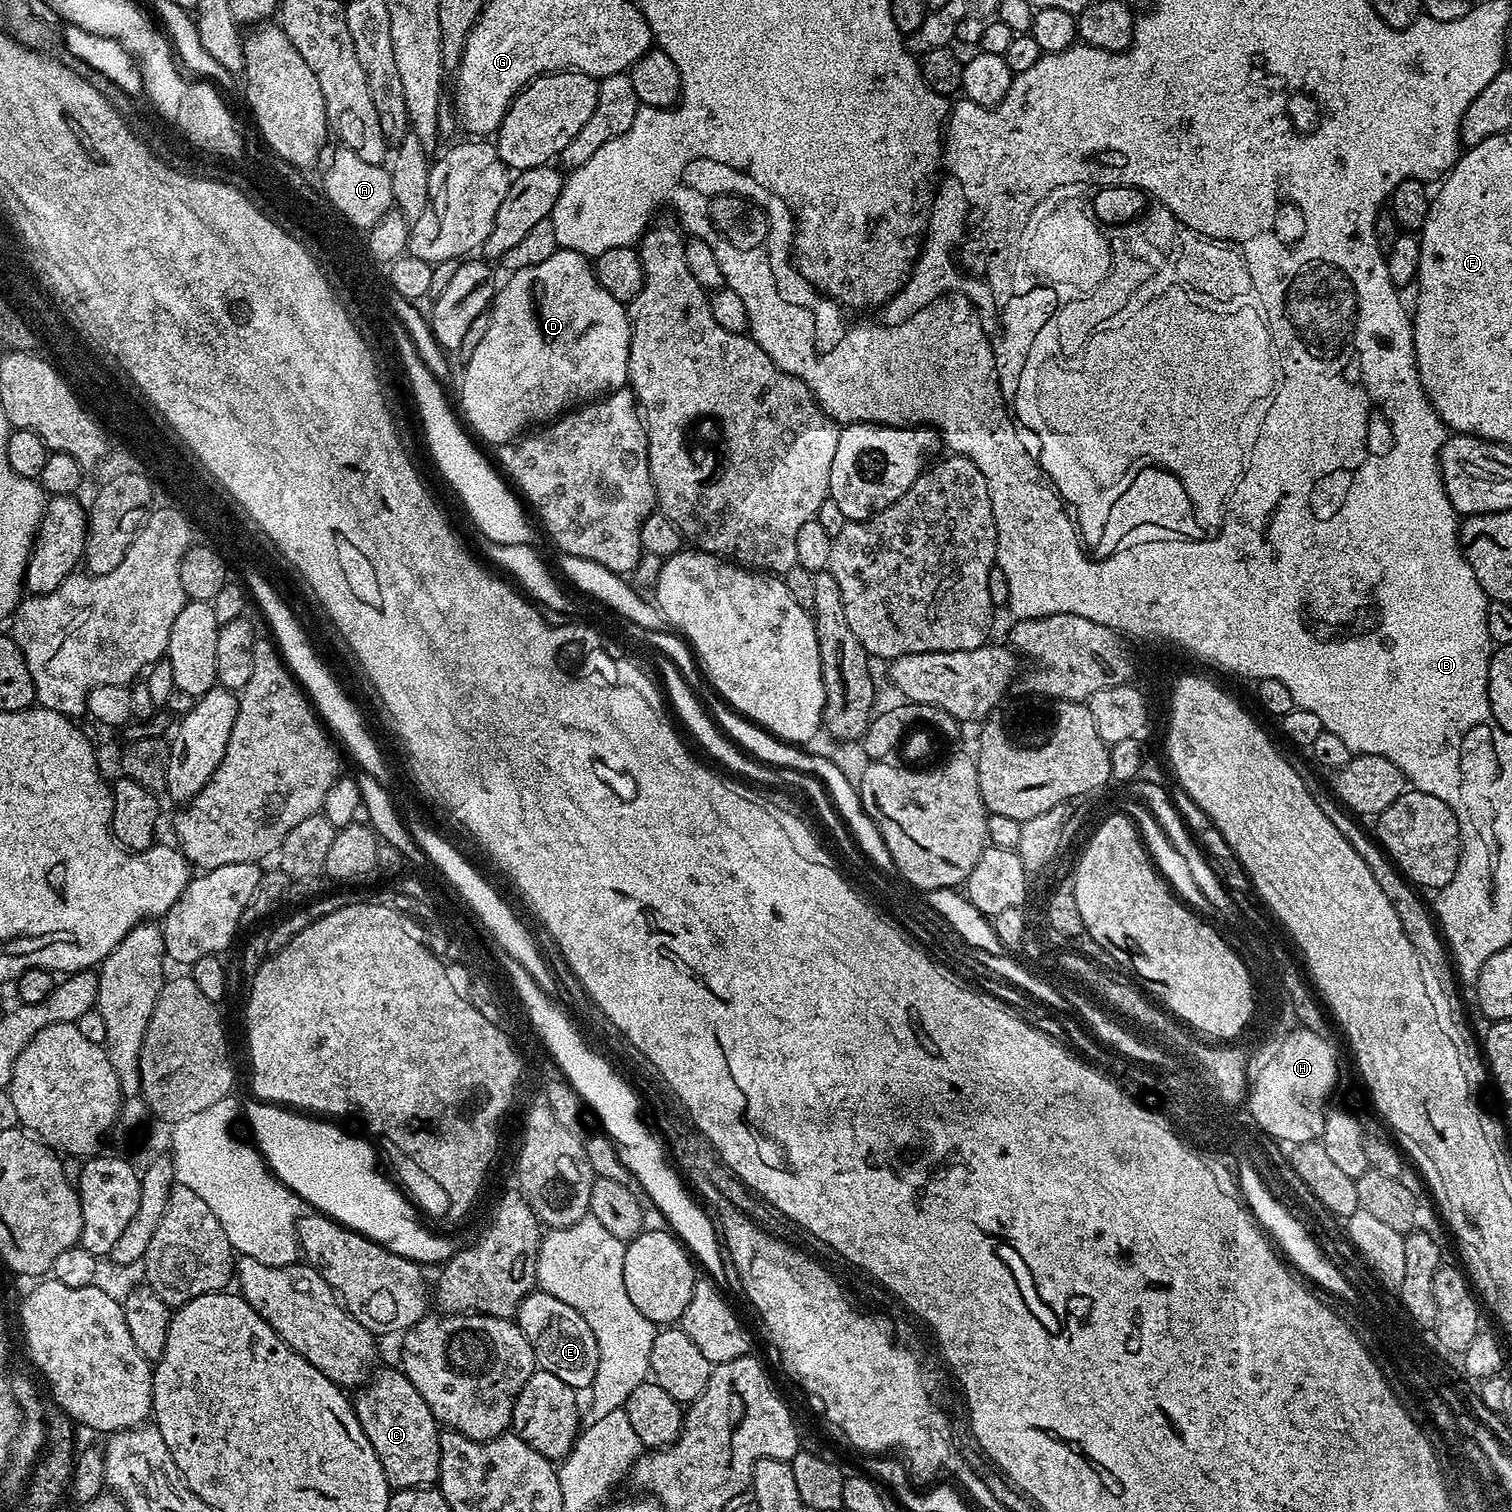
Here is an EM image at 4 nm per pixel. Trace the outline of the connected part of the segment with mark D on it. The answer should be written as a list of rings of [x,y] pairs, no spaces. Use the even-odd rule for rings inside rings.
[[[557,247],[550,258],[534,266],[519,268],[507,278],[505,284],[503,281],[499,285],[490,305],[486,334],[463,365],[464,377],[460,380],[459,411],[467,427],[493,446],[509,443],[525,430],[551,422],[573,406],[599,400],[628,384],[632,333],[628,309],[625,301],[602,290],[589,257]]]

